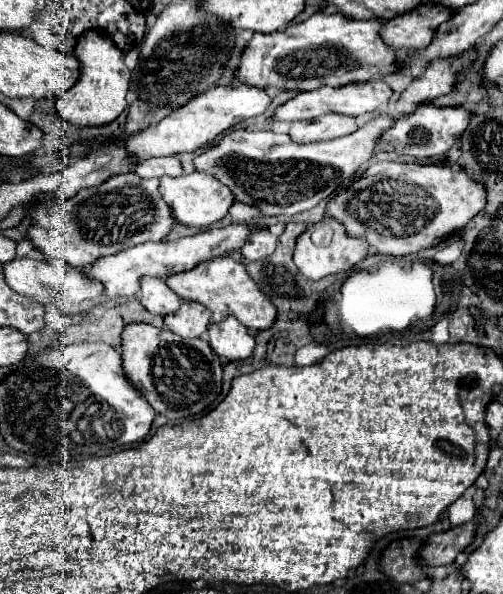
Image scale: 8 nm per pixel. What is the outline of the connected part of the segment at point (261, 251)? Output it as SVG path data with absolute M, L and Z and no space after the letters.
M267 229L263 231L255 231L255 235L251 235L251 239L247 239L247 243L241 247L241 255L247 261L259 261L269 257L277 247L277 237L273 237Z

